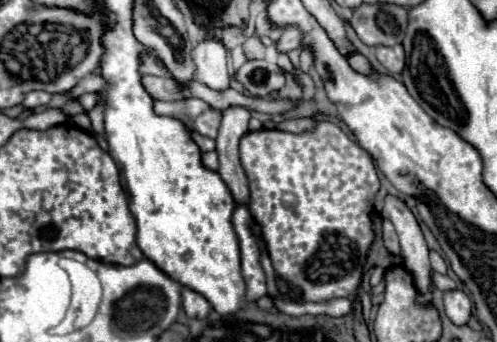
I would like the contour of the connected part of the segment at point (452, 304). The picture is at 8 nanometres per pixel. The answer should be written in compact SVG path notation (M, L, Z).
M453 289L453 291L443 291L443 305L445 305L445 313L447 317L455 323L455 325L465 325L471 317L471 299L459 291L459 289Z

